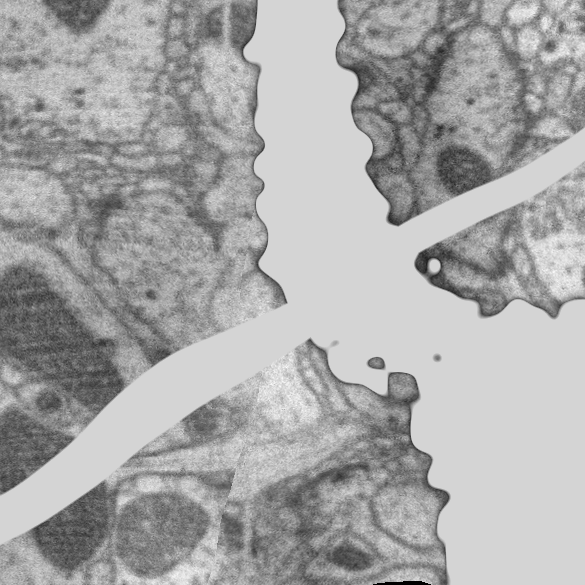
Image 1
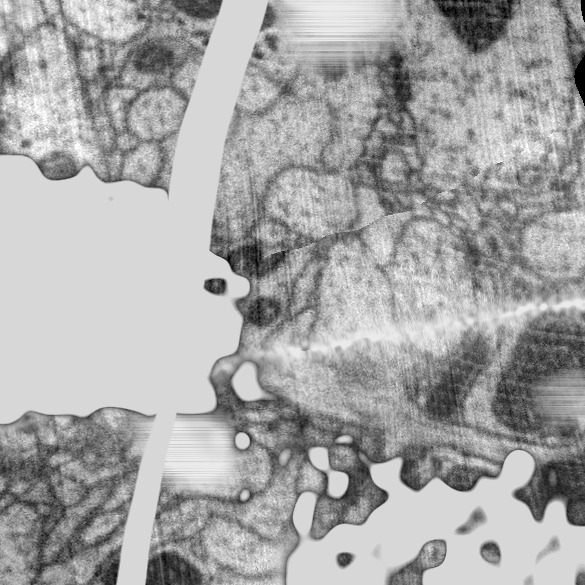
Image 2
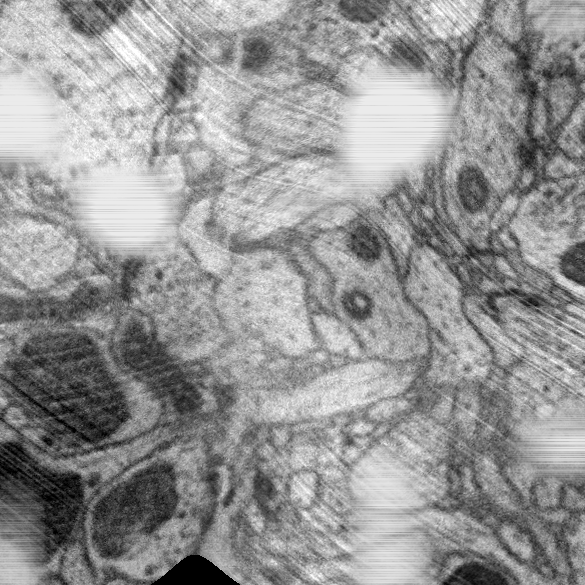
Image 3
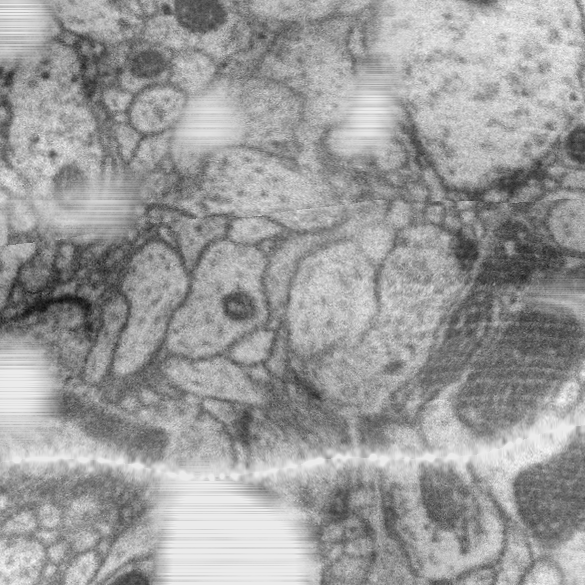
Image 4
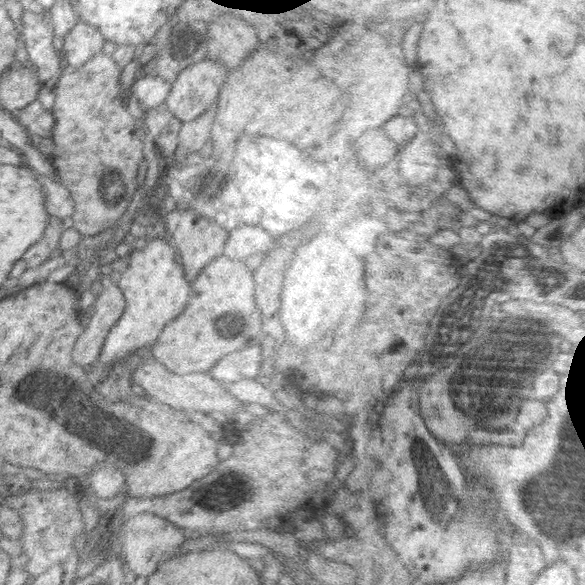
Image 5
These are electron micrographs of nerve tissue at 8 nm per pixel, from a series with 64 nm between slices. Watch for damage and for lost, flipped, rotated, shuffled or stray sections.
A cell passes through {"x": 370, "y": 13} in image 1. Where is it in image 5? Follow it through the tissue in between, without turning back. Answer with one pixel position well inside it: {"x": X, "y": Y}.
{"x": 131, "y": 4}

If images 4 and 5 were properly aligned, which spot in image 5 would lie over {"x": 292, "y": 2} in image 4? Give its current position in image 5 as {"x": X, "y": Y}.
{"x": 347, "y": 0}

